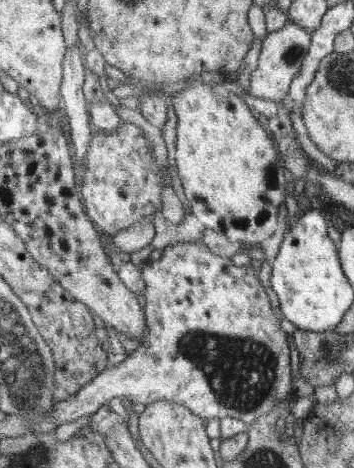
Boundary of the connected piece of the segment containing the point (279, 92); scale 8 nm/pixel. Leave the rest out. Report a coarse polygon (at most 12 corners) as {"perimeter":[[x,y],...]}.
{"perimeter":[[284,24],[267,33],[250,95],[288,98],[311,32]]}

